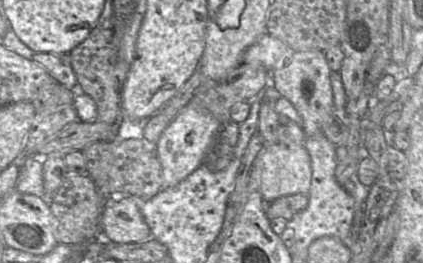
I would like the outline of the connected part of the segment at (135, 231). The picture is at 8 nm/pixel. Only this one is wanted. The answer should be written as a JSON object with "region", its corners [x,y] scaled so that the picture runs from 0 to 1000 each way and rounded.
{"region":[[[293,749],[279,764],[253,753],[236,825],[236,875],[265,924],[326,920],[343,909],[357,878],[317,753]]]}

